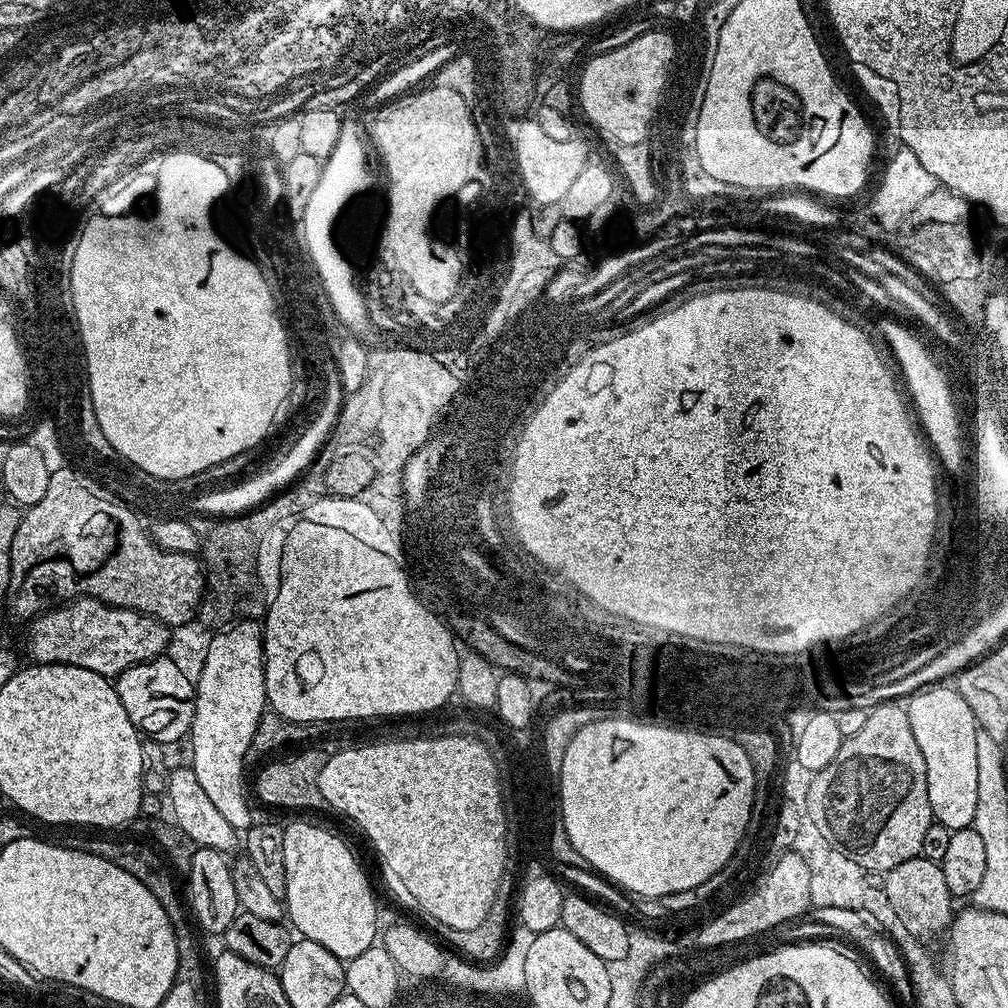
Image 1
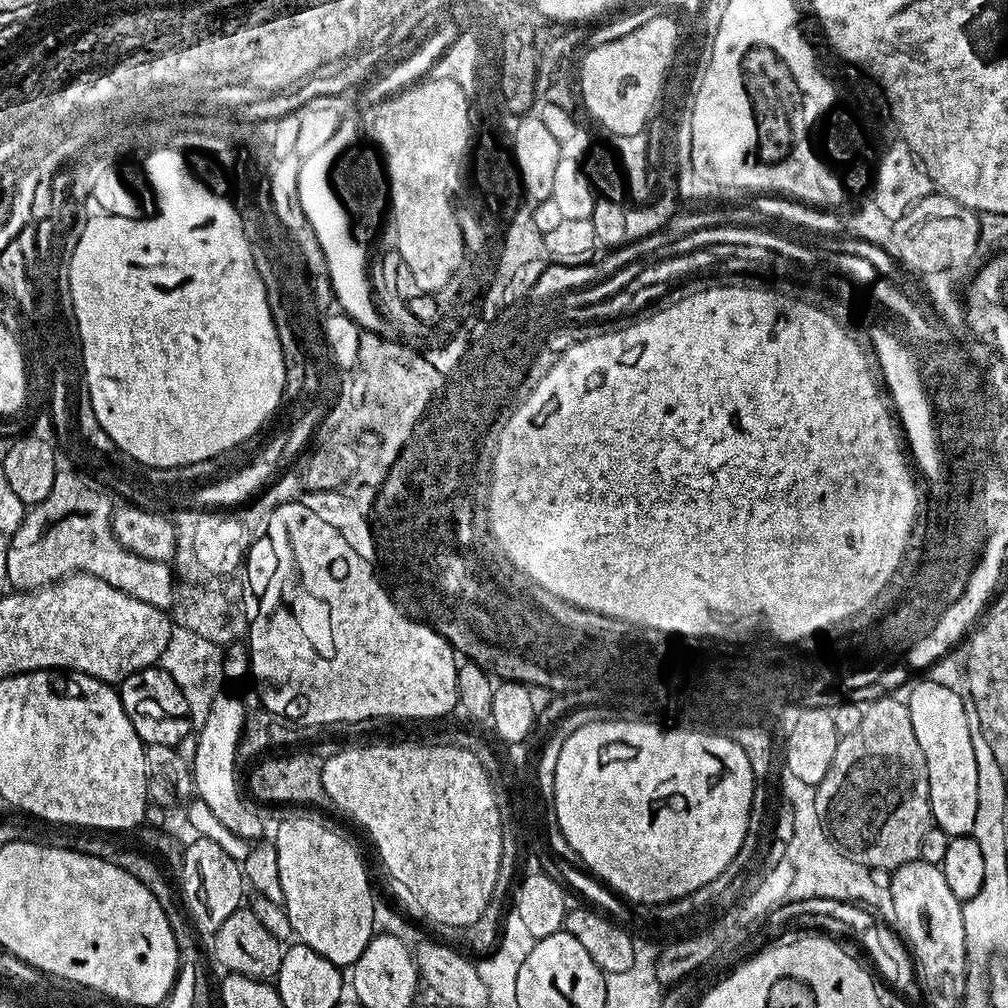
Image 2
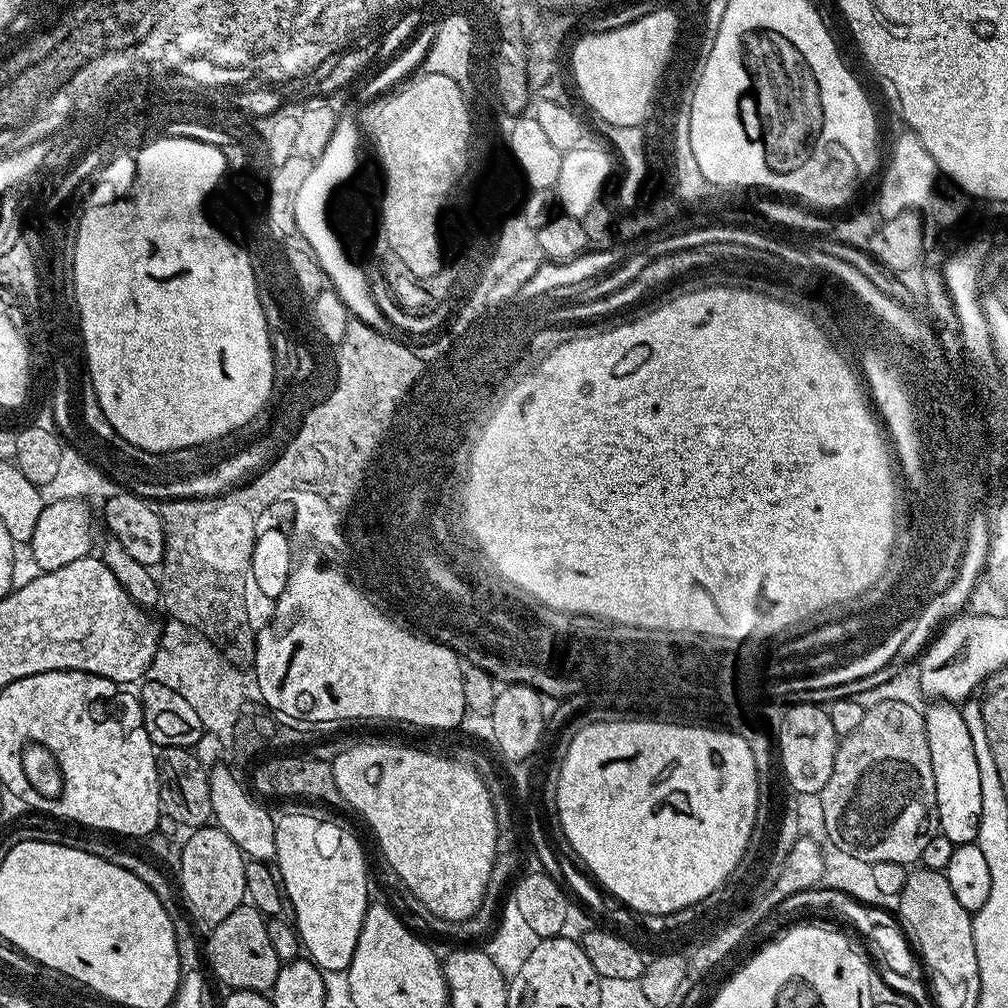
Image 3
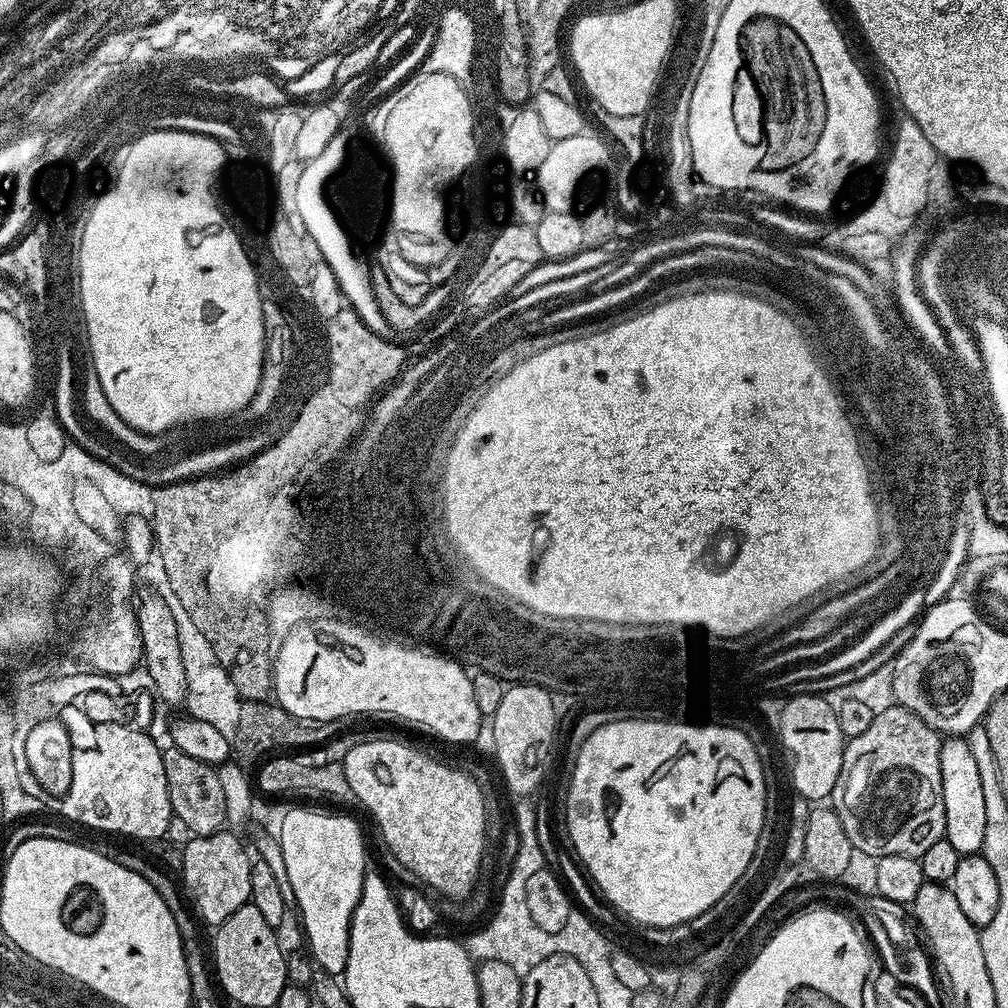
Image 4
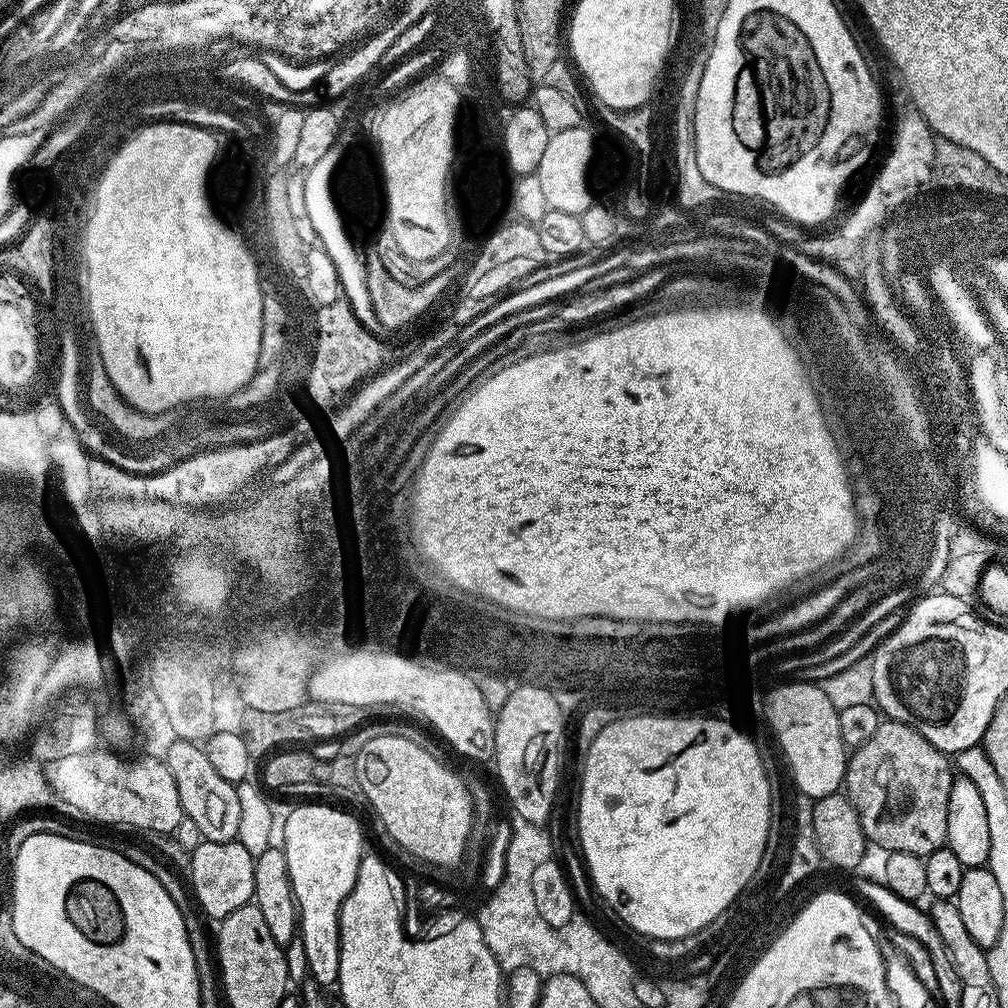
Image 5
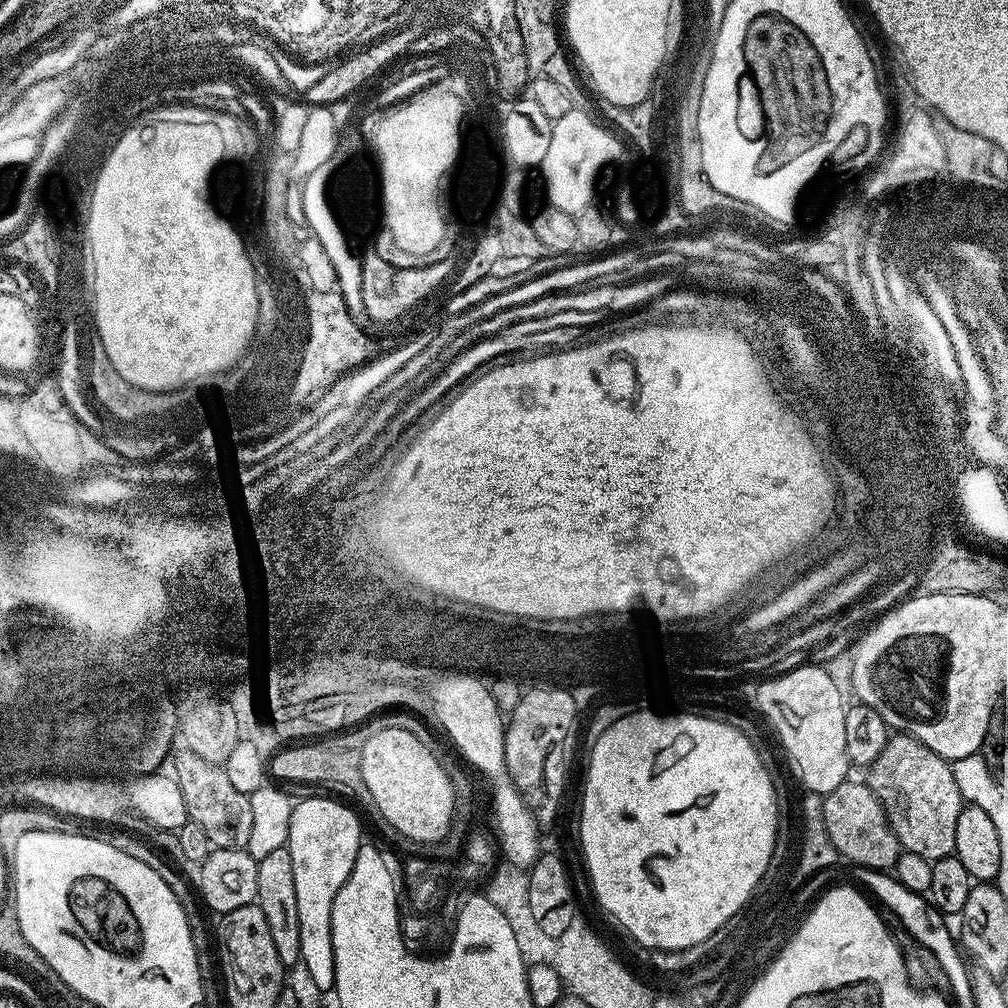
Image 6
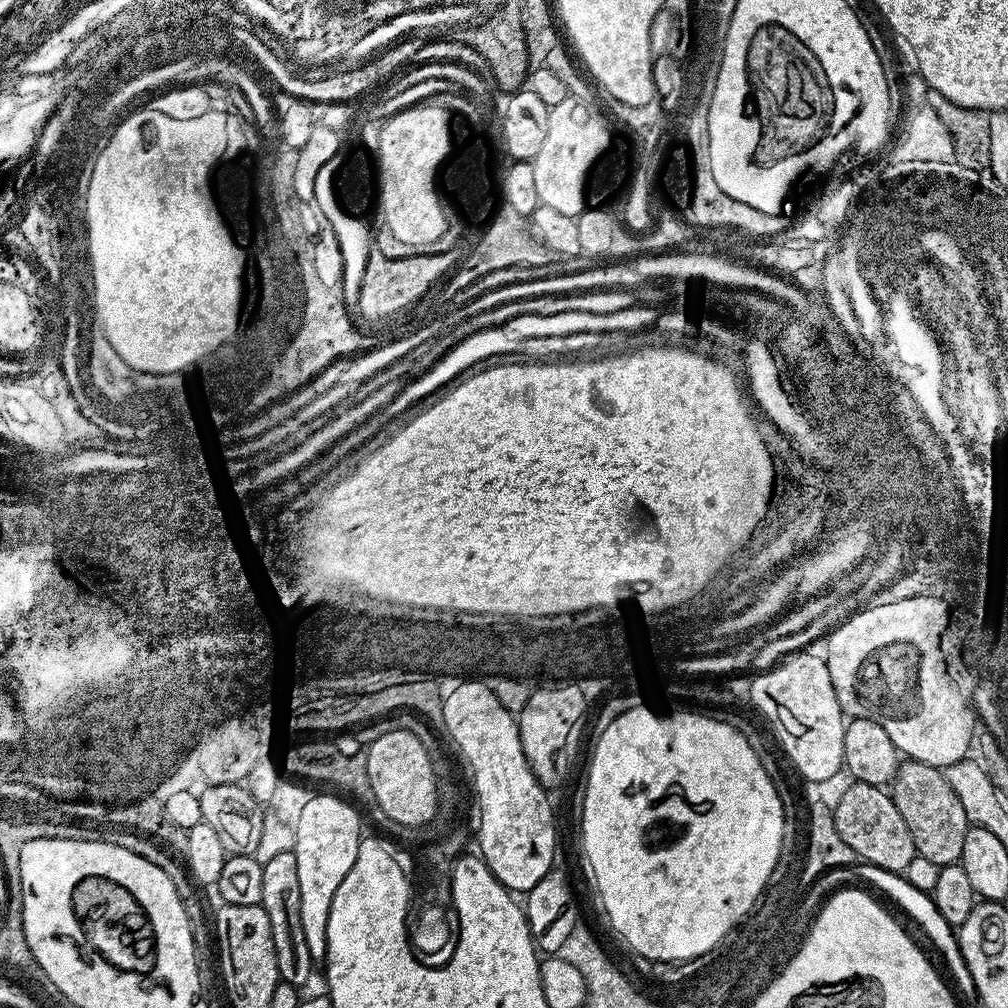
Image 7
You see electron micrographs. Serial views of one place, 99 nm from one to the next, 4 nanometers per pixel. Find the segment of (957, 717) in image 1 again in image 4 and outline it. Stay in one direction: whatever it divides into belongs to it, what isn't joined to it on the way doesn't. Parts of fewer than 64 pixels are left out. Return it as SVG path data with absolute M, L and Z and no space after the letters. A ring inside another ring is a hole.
M948 738L940 746L942 798L946 806L945 837L961 856L977 855L986 838L986 797L982 795L982 778L978 778L978 762L970 754L967 739Z

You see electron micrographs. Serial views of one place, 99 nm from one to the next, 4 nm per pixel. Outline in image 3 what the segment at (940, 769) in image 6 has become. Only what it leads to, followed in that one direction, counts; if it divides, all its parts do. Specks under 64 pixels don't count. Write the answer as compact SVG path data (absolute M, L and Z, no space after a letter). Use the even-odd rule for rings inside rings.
M898 701L881 702L878 706L865 709L862 722L854 729L854 734L843 737L837 743L834 770L830 770L830 778L819 793L824 836L831 847L871 864L898 862L905 866L915 865L930 838L938 834L940 826L924 712Z

